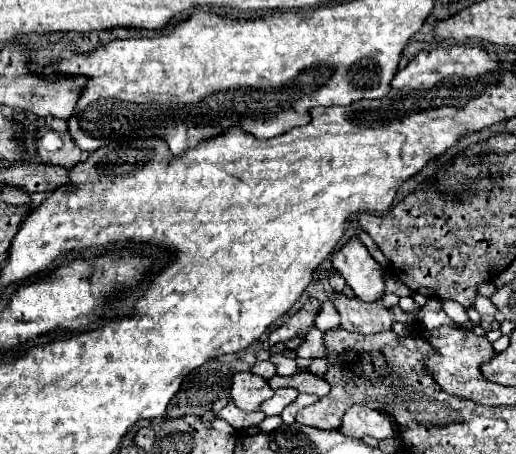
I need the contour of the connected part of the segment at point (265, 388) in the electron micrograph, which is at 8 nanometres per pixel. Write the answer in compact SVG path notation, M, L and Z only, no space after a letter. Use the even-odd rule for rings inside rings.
M237 372L231 384L231 398L241 410L259 410L261 402L273 396L271 386L265 378L255 376L253 372Z

